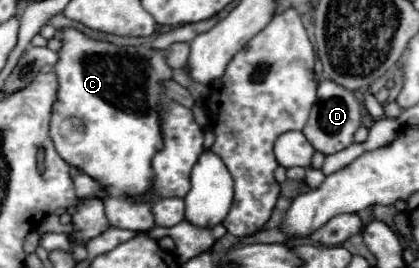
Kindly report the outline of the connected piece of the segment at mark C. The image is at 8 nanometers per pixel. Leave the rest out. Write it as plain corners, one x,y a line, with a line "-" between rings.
63,29
61,37
63,47
55,65
59,93
51,115
55,149
69,165
95,177
109,191
103,201
111,227
147,231
153,227
151,205
127,197
151,195
151,159
163,145
155,107
163,95
161,81
171,79
171,69
159,51
131,47
129,73
129,49
87,39
75,29

